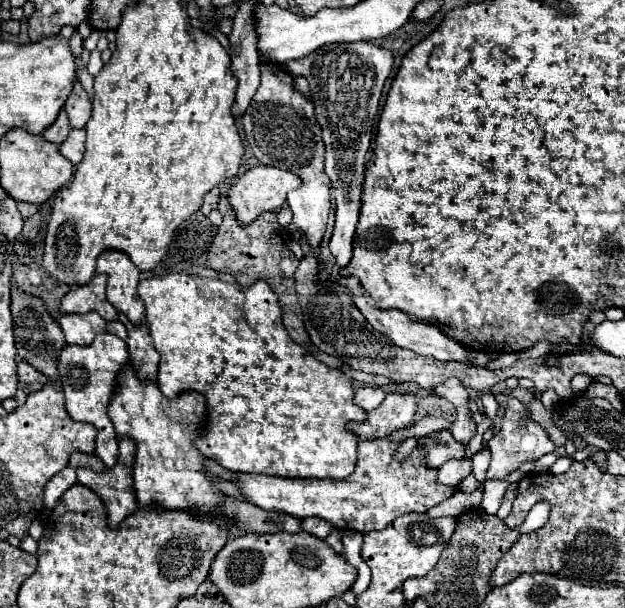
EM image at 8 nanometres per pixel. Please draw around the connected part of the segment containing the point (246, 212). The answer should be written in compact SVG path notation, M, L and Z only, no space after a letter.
M258 165L258 167L248 169L242 177L238 177L238 181L228 191L228 201L230 201L230 207L236 213L238 223L250 225L258 215L262 215L266 211L278 211L278 209L282 209L282 205L286 203L288 191L298 189L298 187L300 187L298 175L294 175L290 171L284 171L284 169L278 169L278 167Z

